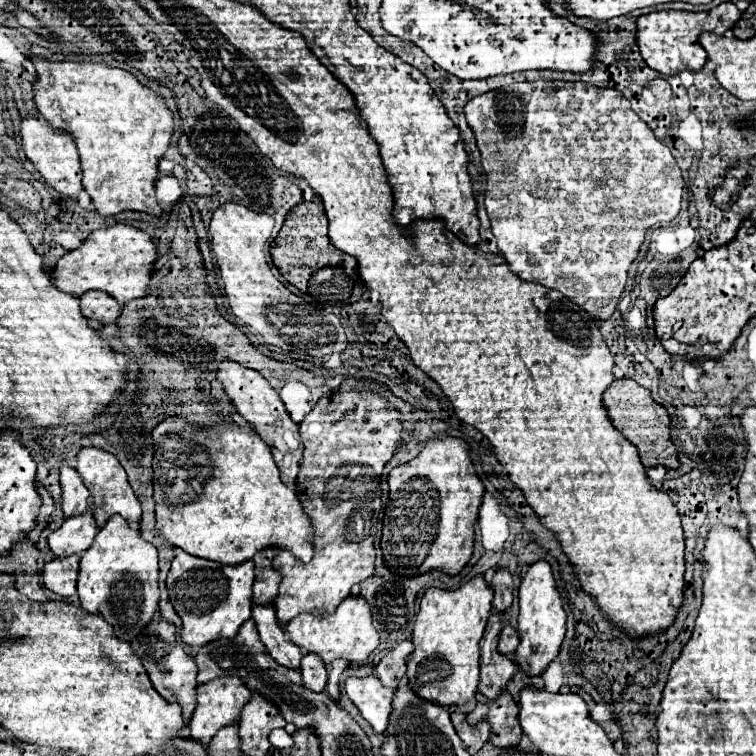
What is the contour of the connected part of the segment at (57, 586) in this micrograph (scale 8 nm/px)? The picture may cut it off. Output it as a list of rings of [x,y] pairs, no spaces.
[[[76,554],[72,558],[50,560],[42,572],[44,586],[58,596],[74,596],[76,594],[78,564],[80,564],[80,554]]]

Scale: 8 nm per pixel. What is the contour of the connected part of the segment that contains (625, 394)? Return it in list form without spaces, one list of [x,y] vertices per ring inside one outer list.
[[[630,378],[614,380],[612,386],[604,392],[604,406],[608,408],[608,416],[616,430],[620,430],[636,448],[640,454],[640,460],[646,468],[652,466],[666,466],[666,468],[678,468],[678,452],[670,438],[670,416],[664,406],[656,404],[646,388],[636,384]]]

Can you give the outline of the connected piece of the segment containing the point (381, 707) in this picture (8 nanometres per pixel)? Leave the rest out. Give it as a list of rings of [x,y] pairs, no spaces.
[[[376,676],[348,678],[346,692],[360,714],[370,722],[376,734],[384,734],[388,728],[388,718],[392,712],[394,690],[380,684]]]

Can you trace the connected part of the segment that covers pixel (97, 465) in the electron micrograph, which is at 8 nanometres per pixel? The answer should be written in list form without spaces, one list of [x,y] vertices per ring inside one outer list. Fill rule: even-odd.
[[[82,448],[76,456],[76,470],[82,476],[84,486],[92,492],[92,514],[96,520],[96,526],[102,528],[110,516],[120,514],[124,520],[128,522],[140,522],[142,510],[140,510],[140,502],[134,496],[132,486],[128,484],[126,472],[120,466],[120,462],[116,458],[112,458],[112,454],[100,450],[100,448]]]

